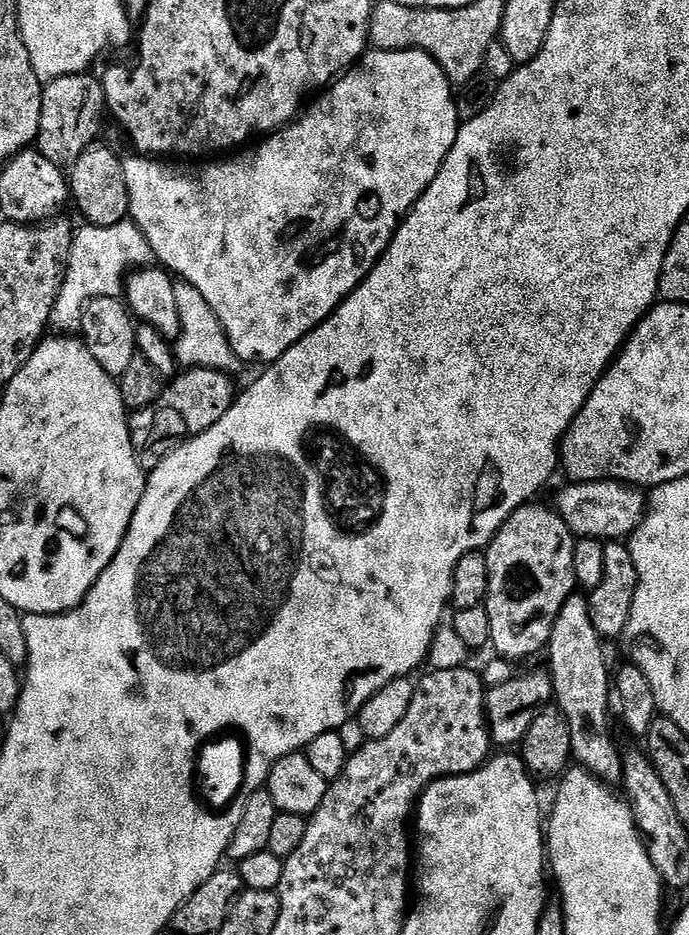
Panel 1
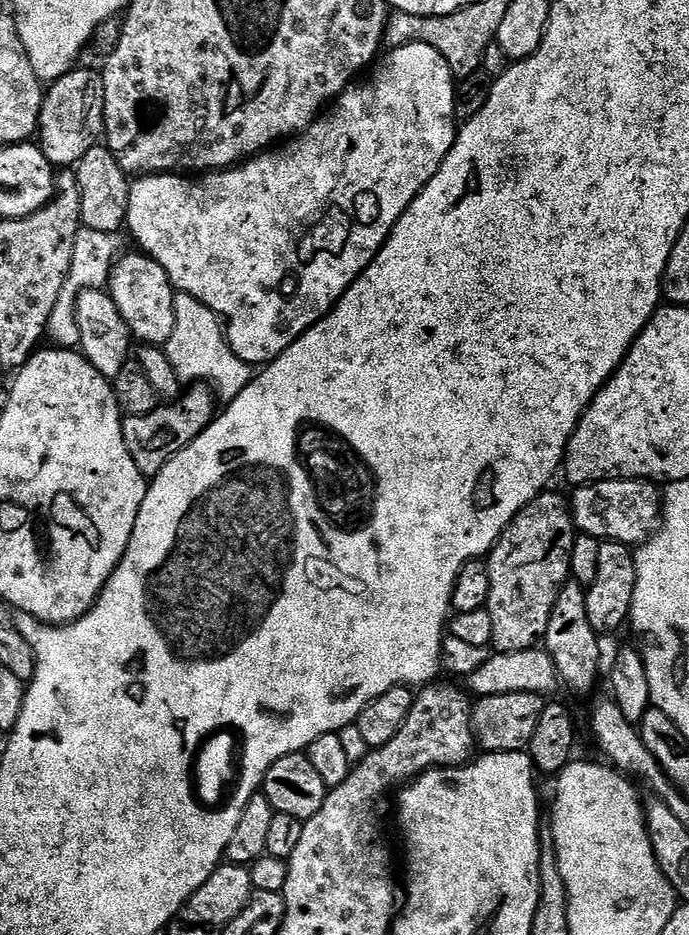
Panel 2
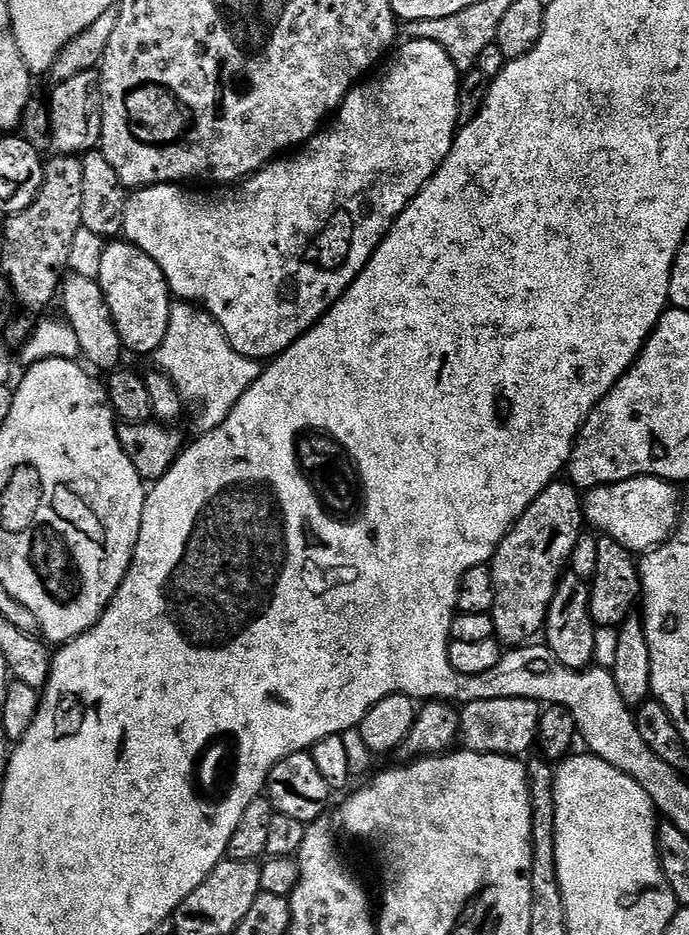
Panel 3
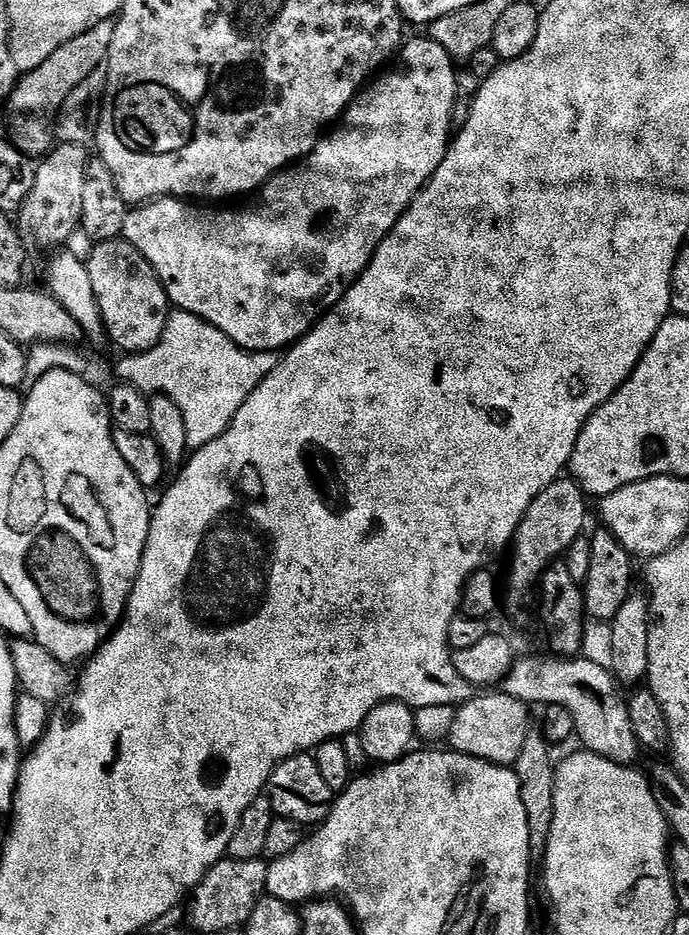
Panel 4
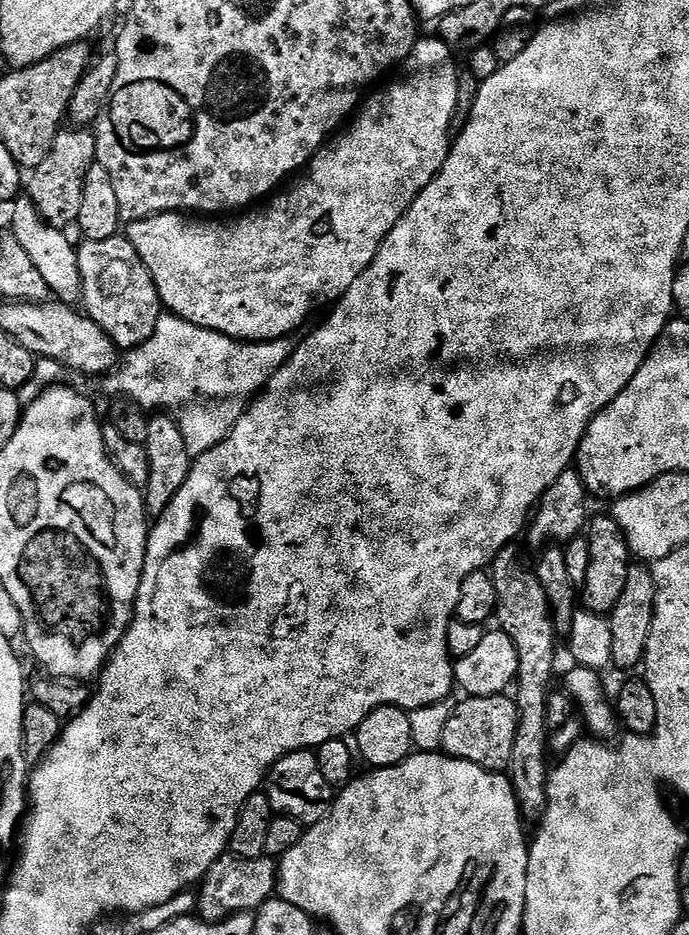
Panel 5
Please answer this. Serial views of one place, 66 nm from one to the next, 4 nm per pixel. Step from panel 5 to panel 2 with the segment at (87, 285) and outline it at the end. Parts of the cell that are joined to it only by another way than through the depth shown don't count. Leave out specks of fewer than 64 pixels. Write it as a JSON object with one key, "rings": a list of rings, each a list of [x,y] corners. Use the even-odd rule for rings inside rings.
{"rings":[[[143,254],[135,255],[119,257],[112,268],[106,291],[114,298],[118,314],[122,314],[126,326],[141,345],[163,346],[174,334],[174,298],[177,291],[172,287],[170,274],[166,274],[156,260]]]}

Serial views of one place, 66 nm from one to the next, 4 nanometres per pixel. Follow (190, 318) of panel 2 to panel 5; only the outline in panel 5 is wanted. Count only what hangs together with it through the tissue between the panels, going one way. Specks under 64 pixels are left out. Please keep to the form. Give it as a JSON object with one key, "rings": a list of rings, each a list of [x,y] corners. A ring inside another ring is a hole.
{"rings":[[[162,314],[154,334],[142,342],[142,346],[127,349],[119,357],[118,367],[103,377],[104,388],[112,398],[127,398],[145,410],[163,410],[178,422],[182,438],[186,438],[186,450],[194,458],[214,450],[232,433],[232,427],[242,418],[254,397],[263,390],[278,374],[278,370],[291,358],[297,341],[292,338],[283,340],[235,340],[221,332],[206,330],[186,322],[171,314]]]}

